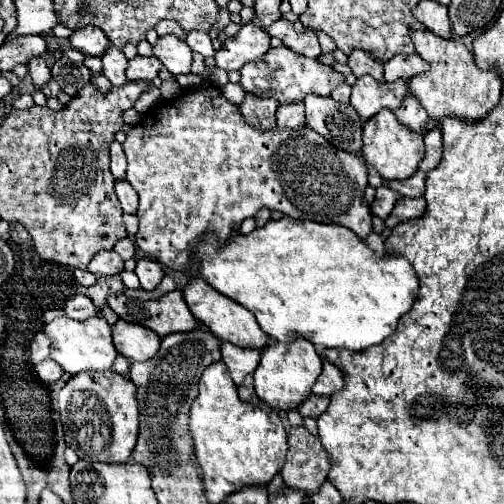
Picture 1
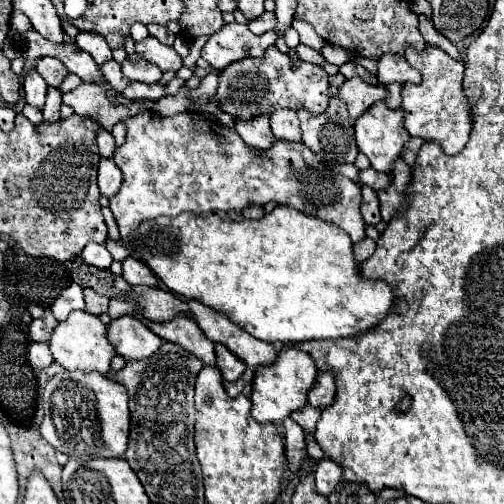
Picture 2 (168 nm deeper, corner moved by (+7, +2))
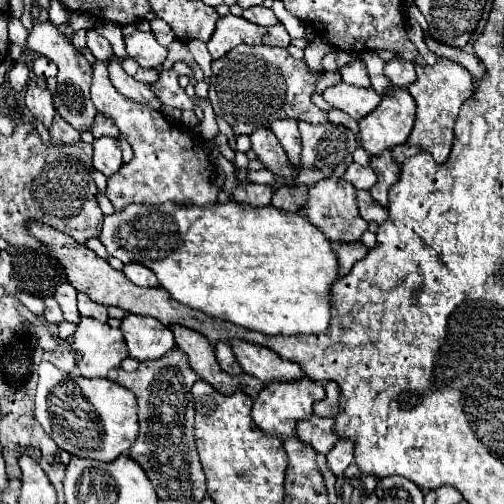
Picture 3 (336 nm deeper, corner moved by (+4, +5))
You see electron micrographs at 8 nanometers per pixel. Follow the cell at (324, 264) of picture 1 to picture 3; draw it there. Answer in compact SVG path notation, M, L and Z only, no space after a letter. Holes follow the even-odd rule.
M229 200L225 204L129 204L119 212L103 218L99 234L107 252L123 264L139 262L151 268L159 284L169 294L207 316L233 322L237 326L263 334L319 334L331 320L331 282L337 280L337 256L331 242L317 226L297 212L279 210L275 206L251 208Z

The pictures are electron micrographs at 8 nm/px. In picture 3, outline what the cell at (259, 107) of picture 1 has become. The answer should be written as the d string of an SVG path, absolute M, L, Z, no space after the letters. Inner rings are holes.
M257 130L255 134L251 134L251 150L257 154L257 160L261 160L261 164L275 176L295 182L297 172L287 162L287 156L283 154L283 148L279 146L271 130Z

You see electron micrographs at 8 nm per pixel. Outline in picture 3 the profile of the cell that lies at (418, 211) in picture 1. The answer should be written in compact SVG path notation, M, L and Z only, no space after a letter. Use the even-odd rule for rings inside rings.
M385 150L385 152L379 154L379 156L371 156L369 166L371 166L373 172L377 174L377 184L375 184L369 192L371 192L371 196L373 196L375 202L379 202L381 206L387 206L387 192L389 192L389 188L399 180L401 168L393 162L389 150Z

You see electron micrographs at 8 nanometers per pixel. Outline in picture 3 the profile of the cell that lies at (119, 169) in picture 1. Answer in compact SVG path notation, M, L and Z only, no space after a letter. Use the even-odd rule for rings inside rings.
M97 114L95 118L95 130L93 130L93 136L95 138L101 138L101 136L111 136L111 138L119 138L119 130L115 126L115 122L111 118L105 118L103 114Z

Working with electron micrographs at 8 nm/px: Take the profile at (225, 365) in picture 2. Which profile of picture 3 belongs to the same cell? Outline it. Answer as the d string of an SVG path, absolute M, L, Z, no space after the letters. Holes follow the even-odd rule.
M221 342L221 344L215 344L215 356L217 356L217 362L221 366L221 370L225 370L227 374L241 374L241 366L237 364L235 360L235 354L231 350L229 344Z

